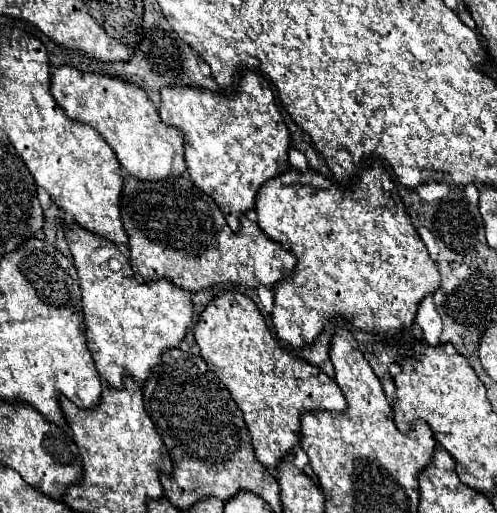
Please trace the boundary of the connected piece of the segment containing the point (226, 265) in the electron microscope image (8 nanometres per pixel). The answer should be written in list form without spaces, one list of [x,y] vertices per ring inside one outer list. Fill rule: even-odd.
[[[185,171],[177,181],[137,181],[137,177],[125,177],[121,191],[121,221],[129,237],[129,263],[133,275],[141,283],[167,279],[173,285],[195,293],[219,283],[235,283],[243,287],[273,287],[283,277],[293,275],[295,255],[265,235],[255,221],[241,217],[239,229],[231,231],[221,209],[213,199],[209,199],[201,189],[197,189]]]

